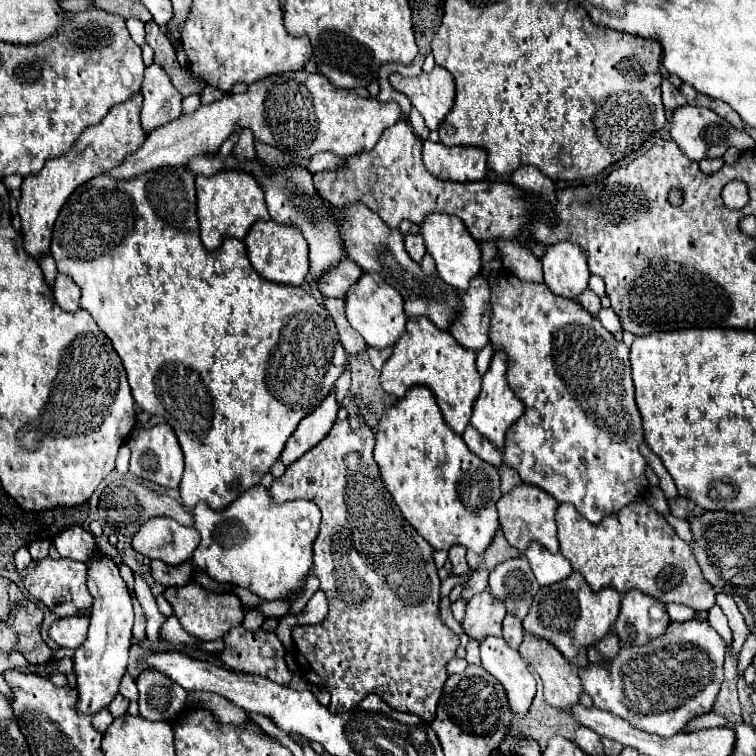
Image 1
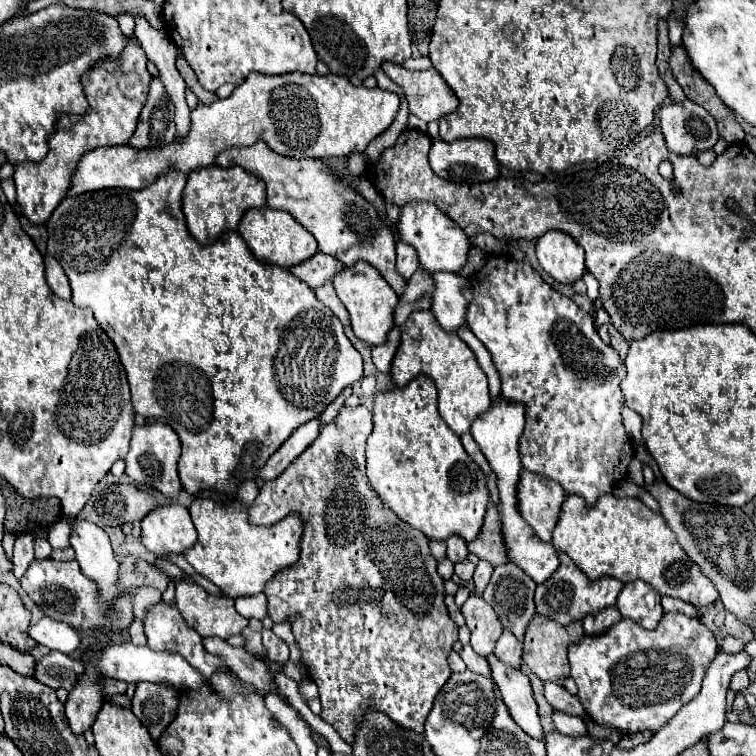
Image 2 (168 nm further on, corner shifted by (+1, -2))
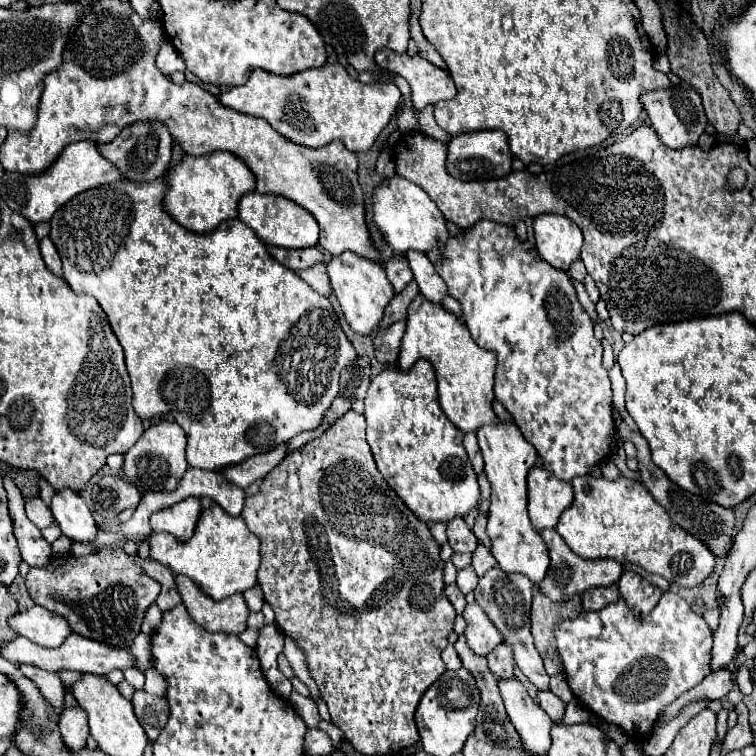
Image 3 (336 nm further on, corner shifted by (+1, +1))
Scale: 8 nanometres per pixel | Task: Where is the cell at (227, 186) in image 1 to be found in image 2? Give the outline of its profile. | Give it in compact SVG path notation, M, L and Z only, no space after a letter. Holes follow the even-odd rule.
M207 166L193 170L187 176L187 186L183 190L183 214L187 230L203 246L215 242L225 230L237 230L237 224L247 208L261 206L265 206L265 182L241 166Z

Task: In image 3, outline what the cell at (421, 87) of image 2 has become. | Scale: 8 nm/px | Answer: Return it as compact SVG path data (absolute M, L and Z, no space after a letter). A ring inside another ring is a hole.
M381 49L375 55L375 61L381 69L407 79L411 87L413 107L417 113L423 111L427 105L435 105L441 99L453 99L457 93L451 75L419 55L409 57L407 53L397 55L391 49Z

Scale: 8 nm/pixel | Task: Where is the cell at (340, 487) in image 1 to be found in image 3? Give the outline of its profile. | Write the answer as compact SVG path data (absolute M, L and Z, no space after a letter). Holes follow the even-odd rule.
M349 409L343 417L339 417L321 437L305 443L301 449L289 453L281 465L277 465L261 483L259 493L247 497L241 517L245 519L247 527L257 533L261 539L261 567L257 581L263 589L265 601L275 611L275 623L277 627L293 637L297 645L307 655L307 665L311 671L313 681L317 683L323 701L329 707L329 715L333 725L337 725L347 741L355 747L355 751L363 755L387 755L397 753L405 747L411 747L419 741L417 725L413 721L413 713L417 711L417 705L437 677L445 671L445 663L441 659L441 651L447 647L447 637L451 633L451 603L445 597L445 585L443 585L443 561L439 559L439 545L435 543L433 535L429 533L429 527L421 523L405 505L403 501L393 493L393 489L383 481L379 475L371 449L365 441L365 415Z

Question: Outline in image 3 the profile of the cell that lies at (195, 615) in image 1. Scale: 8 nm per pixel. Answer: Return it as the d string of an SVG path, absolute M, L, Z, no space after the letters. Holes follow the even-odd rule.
M177 575L175 583L191 619L205 631L225 631L237 635L247 629L245 623L249 609L241 593L235 593L233 597L227 597L223 601L213 601L209 595L201 593L201 589L185 575Z

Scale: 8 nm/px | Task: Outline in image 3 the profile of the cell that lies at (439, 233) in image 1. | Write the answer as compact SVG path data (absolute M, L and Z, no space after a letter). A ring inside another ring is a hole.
M393 177L389 181L385 181L379 189L375 189L373 193L373 219L377 223L377 227L383 231L385 241L397 251L397 253L407 253L407 251L419 251L419 253L427 253L431 249L441 249L445 247L445 241L449 239L449 229L447 229L447 221L441 215L441 211L437 209L437 205L433 203L433 199L429 199L429 195L425 195L425 191L403 179L403 177Z

